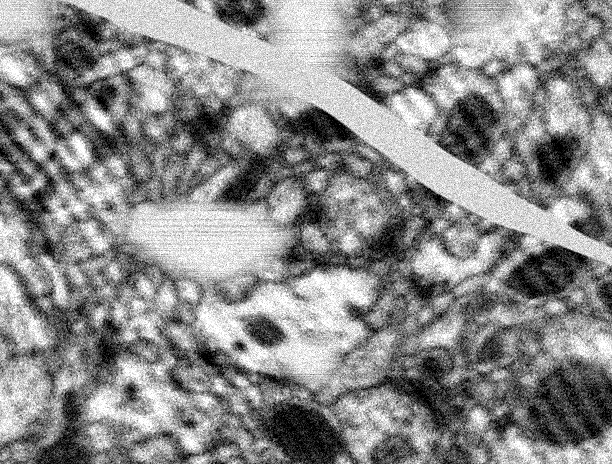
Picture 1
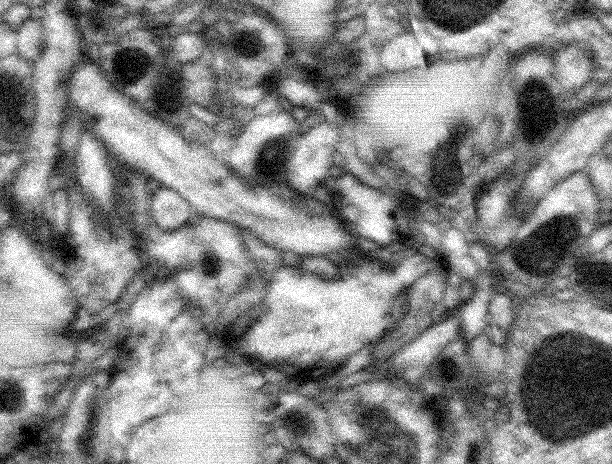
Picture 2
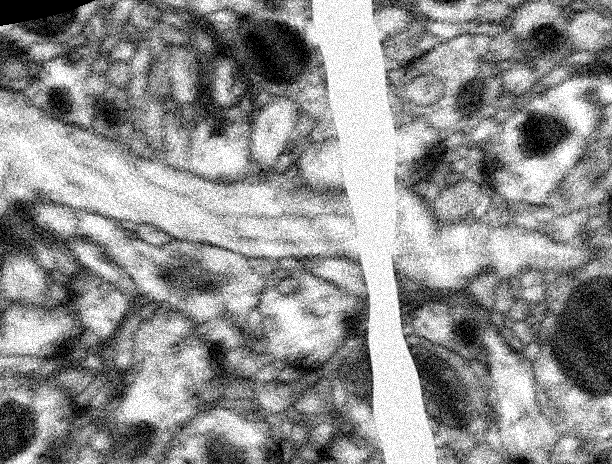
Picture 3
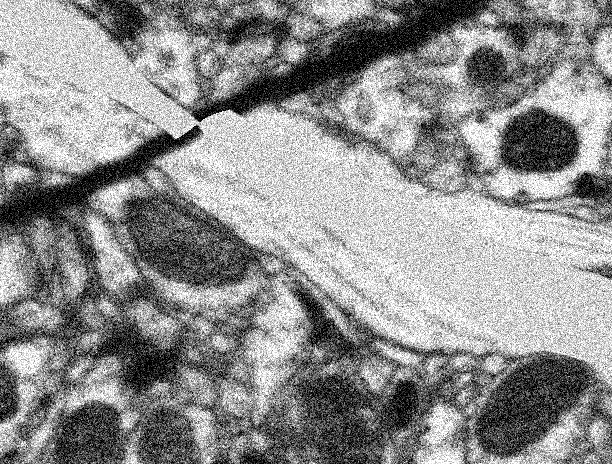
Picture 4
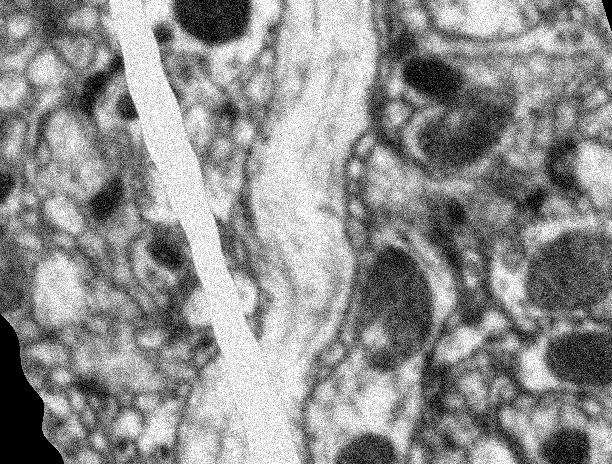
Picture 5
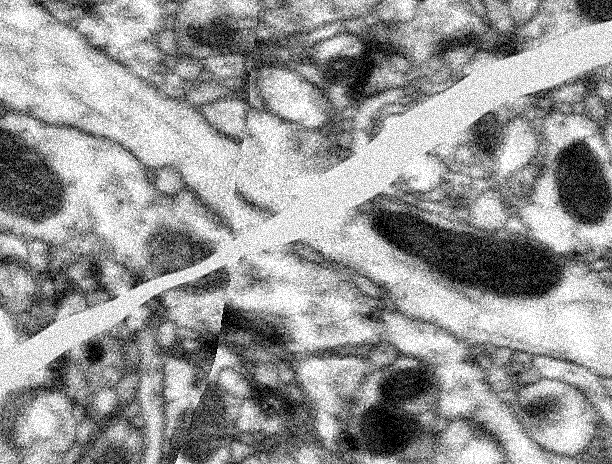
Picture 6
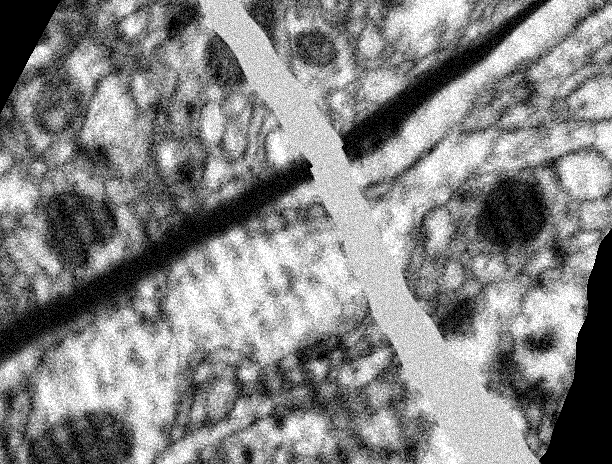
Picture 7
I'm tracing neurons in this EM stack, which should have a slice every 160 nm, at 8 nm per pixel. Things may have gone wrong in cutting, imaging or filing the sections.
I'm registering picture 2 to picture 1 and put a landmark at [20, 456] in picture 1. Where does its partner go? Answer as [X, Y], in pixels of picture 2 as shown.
[49, 435]

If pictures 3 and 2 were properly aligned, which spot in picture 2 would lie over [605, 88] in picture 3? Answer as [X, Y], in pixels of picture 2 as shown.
[585, 147]

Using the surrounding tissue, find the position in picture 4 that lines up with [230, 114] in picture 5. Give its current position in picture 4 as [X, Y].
[435, 128]

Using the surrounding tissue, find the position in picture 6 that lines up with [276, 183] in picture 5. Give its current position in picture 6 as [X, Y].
[374, 222]

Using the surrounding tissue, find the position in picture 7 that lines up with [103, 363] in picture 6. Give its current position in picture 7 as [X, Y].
[259, 453]

